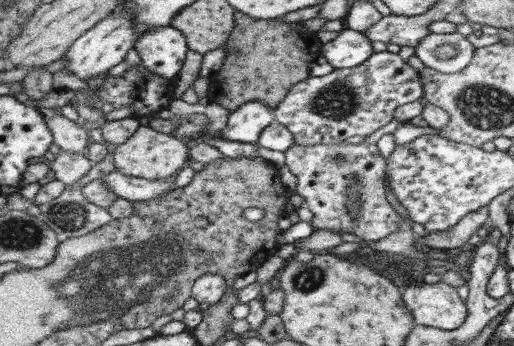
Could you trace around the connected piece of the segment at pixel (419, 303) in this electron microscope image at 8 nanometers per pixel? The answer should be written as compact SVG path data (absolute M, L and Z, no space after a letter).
M444 282L410 286L406 288L403 297L417 324L454 330L465 322L466 310L456 290Z

